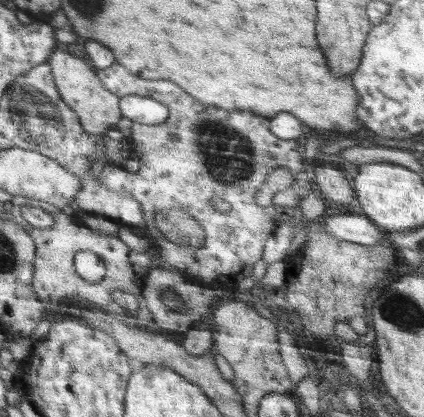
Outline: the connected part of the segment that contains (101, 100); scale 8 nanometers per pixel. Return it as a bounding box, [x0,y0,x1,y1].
[49,45,123,136]

